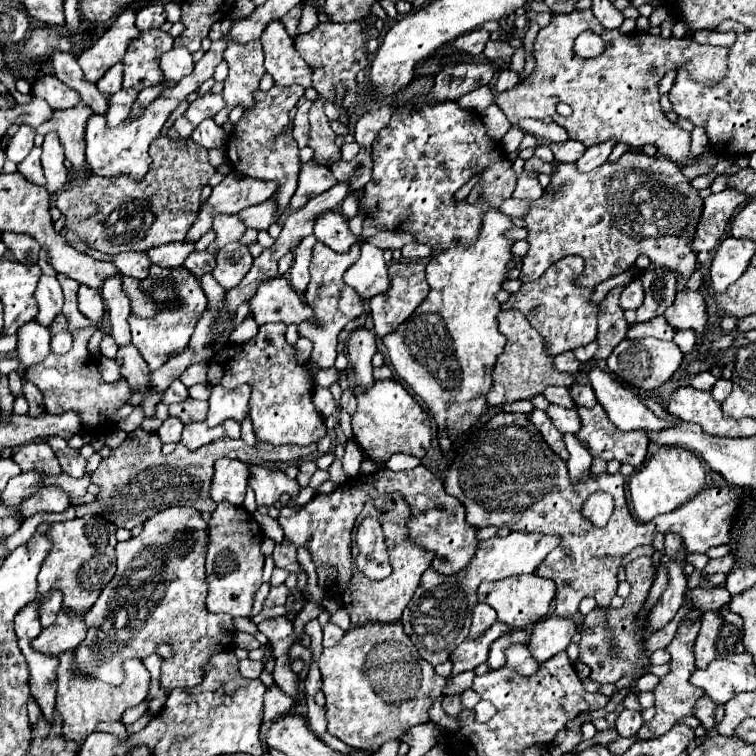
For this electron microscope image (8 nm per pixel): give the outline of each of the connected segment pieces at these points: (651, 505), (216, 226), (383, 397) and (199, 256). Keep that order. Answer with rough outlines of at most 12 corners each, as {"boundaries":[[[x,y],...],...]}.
{"boundaries":[[[661,447],[629,481],[647,523],[705,489],[701,461]],[[215,215],[217,249],[237,242],[247,227],[237,215]],[[395,379],[357,395],[340,405],[369,459],[423,457],[431,421]],[[193,251],[185,267],[203,277],[215,267],[215,255]]]}

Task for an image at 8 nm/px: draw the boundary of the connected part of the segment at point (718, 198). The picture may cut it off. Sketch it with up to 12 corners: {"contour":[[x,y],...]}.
{"contour":[[725,189],[709,195],[693,241],[713,251],[749,195]]}

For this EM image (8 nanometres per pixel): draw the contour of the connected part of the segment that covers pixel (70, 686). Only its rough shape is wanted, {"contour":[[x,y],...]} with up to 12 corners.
{"contour":[[59,655],[57,711],[63,737],[85,739],[145,701],[149,673],[123,663],[119,687],[75,671]]}

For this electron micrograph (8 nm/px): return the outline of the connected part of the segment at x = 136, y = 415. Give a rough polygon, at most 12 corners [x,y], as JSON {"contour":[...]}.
{"contour":[[137,405],[133,413],[117,425],[131,433],[143,421],[143,409]]}

